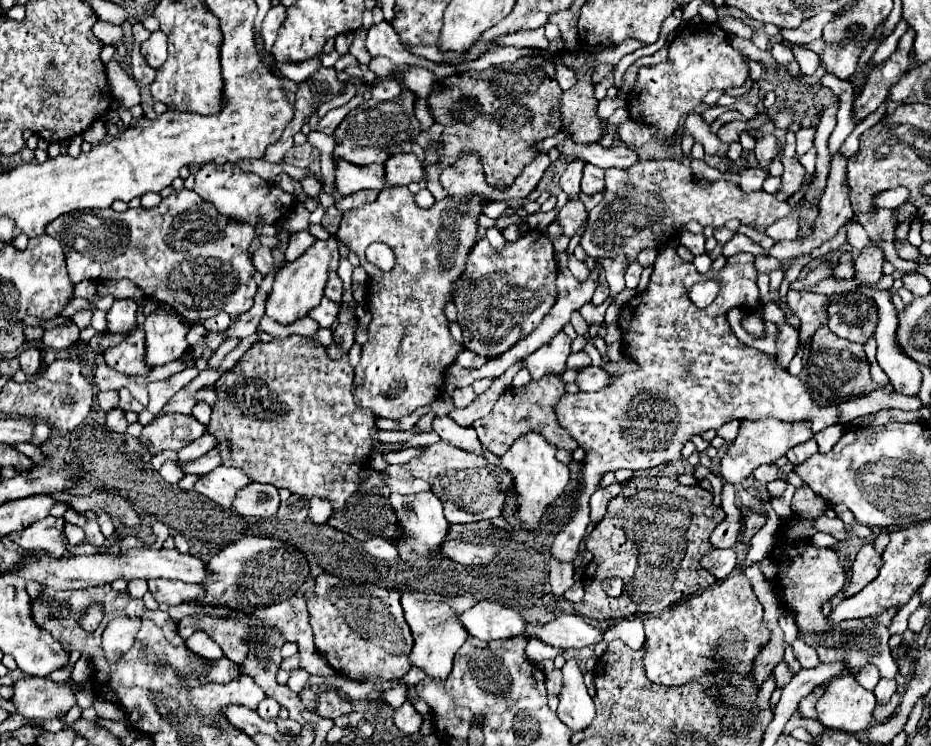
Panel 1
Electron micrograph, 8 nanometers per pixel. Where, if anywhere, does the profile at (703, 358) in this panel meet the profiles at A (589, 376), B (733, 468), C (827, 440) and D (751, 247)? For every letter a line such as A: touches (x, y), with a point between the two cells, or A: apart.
A: touches (604, 386)
B: touches (782, 421)
C: touches (829, 426)
D: touches (741, 252)

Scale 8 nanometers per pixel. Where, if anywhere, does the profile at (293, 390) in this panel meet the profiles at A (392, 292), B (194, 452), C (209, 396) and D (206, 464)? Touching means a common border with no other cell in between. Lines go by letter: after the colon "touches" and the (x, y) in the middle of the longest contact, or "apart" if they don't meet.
A: touches (355, 401)
B: touches (213, 436)
C: touches (216, 395)
D: touches (220, 454)

